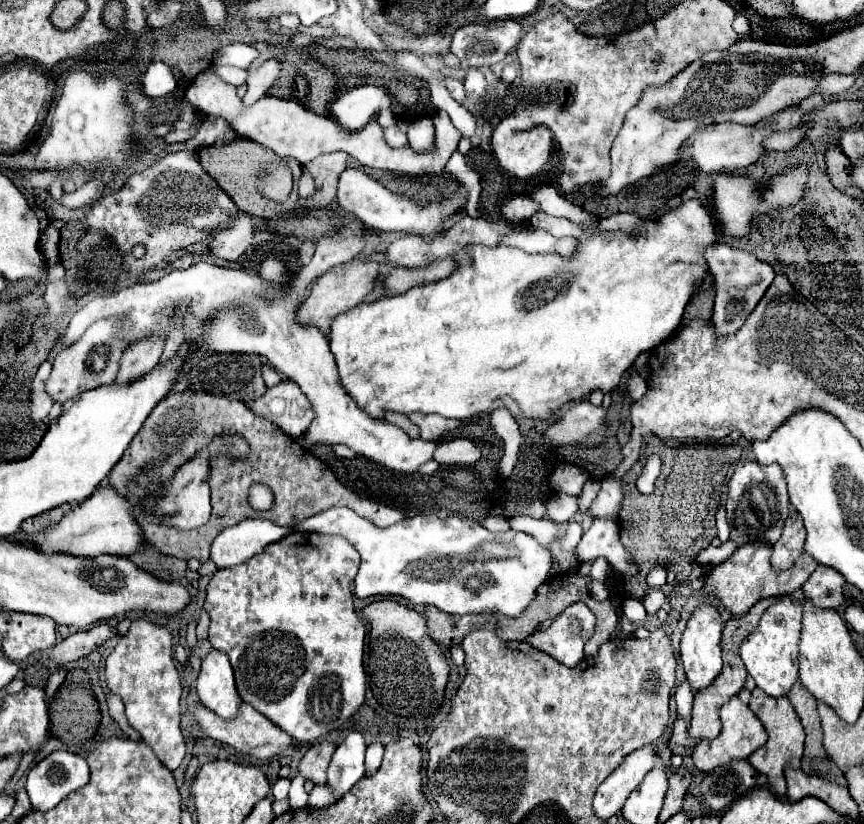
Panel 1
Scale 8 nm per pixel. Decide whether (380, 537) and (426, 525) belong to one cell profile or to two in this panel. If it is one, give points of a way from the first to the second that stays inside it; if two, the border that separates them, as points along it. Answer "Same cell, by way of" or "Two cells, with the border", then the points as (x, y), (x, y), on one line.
Same cell, by way of (407, 542)

